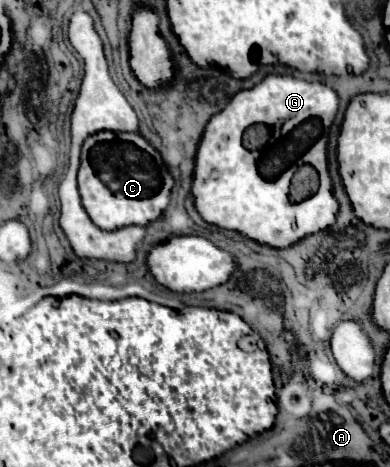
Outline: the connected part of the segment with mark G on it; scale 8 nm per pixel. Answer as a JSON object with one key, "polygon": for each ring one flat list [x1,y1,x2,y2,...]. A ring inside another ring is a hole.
{"polygon":[[268,74,268,76,266,76,260,84,256,84,254,88,250,88,250,90,240,90,240,92,228,102,228,106,226,106,224,110,220,110,220,112,208,122,208,126,206,126,206,130,204,130,204,136,202,136,202,140,200,140,198,158,196,158,196,170,194,170,194,182,192,182,192,198,194,198,196,208,198,208,198,212,202,214,202,218,204,218,206,222,210,222,210,224,216,224,216,226,226,228,226,230,236,230,236,232,240,232,240,234,244,234,244,236,248,236,248,238,260,242,260,244,268,244,268,246,274,246,274,248,288,248,288,244,294,244,296,240,300,240,300,238,304,238,304,236,316,234,316,232,326,230,328,226,332,226,332,224,334,224,334,218,336,218,336,212,338,212,338,200,336,200,336,196,332,194,332,180,330,180,330,174,328,174,328,158,326,158,326,156,328,156,328,126,332,126,332,122,334,122,334,118,336,118,338,104,340,104,340,98,338,98,338,94,336,94,334,88,330,88,330,86,326,86,326,84,322,84,322,82,306,82,306,80,300,80,300,78,294,78,294,76],[258,122,272,126,270,148,264,148,264,150,260,150,260,152,250,152,250,150,246,150,246,148,242,146,242,134,244,134,244,130,246,130,248,126,258,124],[294,162,296,162,296,166,312,164,312,166,318,170,318,174,320,174,320,188,318,188,318,192,316,192,314,196,302,200,302,202,292,202,292,200,290,200,290,180,288,180,288,182,286,182,286,180,280,182,280,178,282,178,280,170,288,168,288,166,294,164]]}

